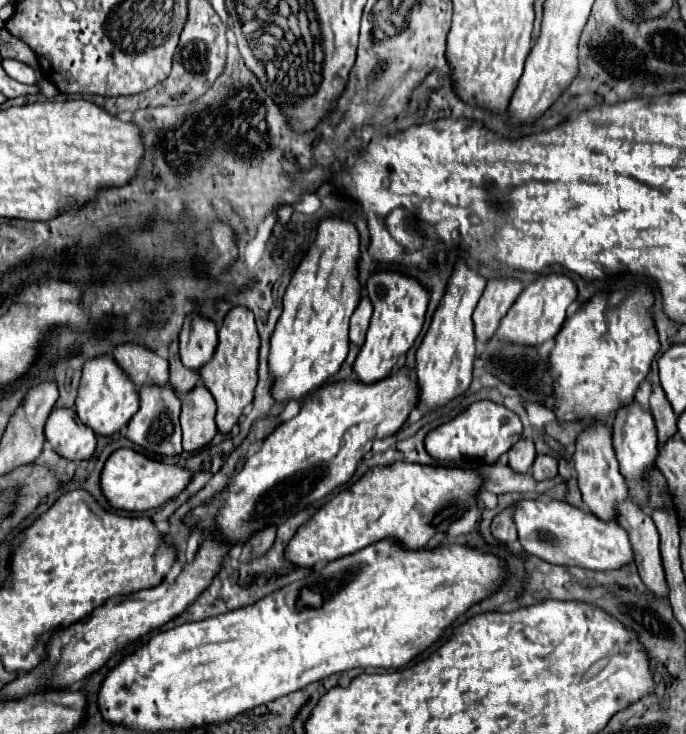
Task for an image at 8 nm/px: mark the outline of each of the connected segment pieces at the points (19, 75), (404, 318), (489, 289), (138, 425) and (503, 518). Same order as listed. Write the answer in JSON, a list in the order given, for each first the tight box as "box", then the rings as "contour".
[{"box":[3,59,39,85],"contour":[[[3,59],[3,69],[7,71],[9,77],[13,77],[15,81],[25,83],[25,85],[35,85],[37,77],[39,77],[39,73],[35,73],[35,69],[31,69],[25,63],[19,63],[15,59]]]},{"box":[353,271,429,383],"contour":[[[383,271],[369,277],[367,297],[373,303],[373,317],[367,331],[367,339],[353,363],[353,371],[357,375],[357,381],[375,383],[375,381],[387,379],[393,373],[399,359],[407,355],[407,351],[419,337],[423,329],[423,321],[425,321],[429,293],[411,277]]]},{"box":[473,279,523,343],"contour":[[[491,279],[479,299],[473,323],[475,323],[475,339],[479,343],[487,343],[499,327],[499,321],[505,317],[509,307],[521,295],[523,285],[517,279]]]},{"box":[125,385,181,455],"contour":[[[147,385],[139,393],[141,407],[129,421],[125,429],[125,437],[133,441],[135,445],[147,449],[153,455],[181,455],[181,425],[179,425],[179,413],[181,413],[181,401],[169,387],[153,387]]]},{"box":[491,507,517,543],"contour":[[[509,507],[503,509],[499,515],[495,515],[491,523],[491,535],[501,543],[511,543],[517,539],[517,531],[515,531],[515,523],[511,519]]]}]

